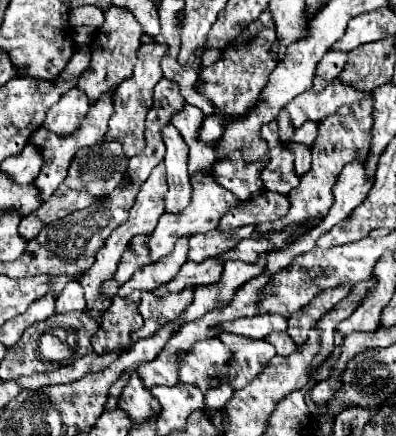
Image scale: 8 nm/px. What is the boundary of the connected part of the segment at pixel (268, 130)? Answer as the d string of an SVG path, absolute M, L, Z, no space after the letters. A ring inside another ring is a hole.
M273 120L271 124L265 124L265 126L263 126L261 136L267 140L269 148L273 148L273 144L281 144L281 140L279 140L279 126L277 126L275 120Z

